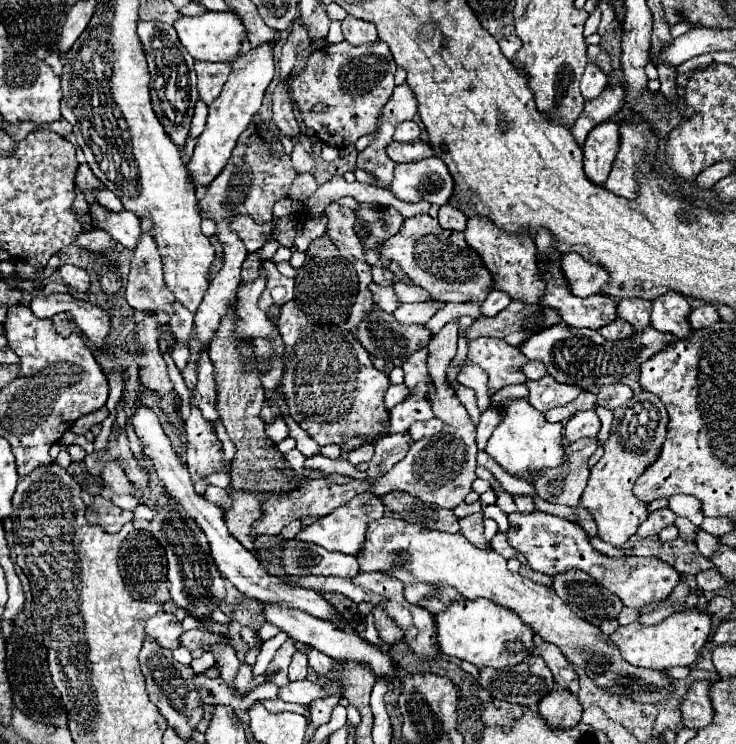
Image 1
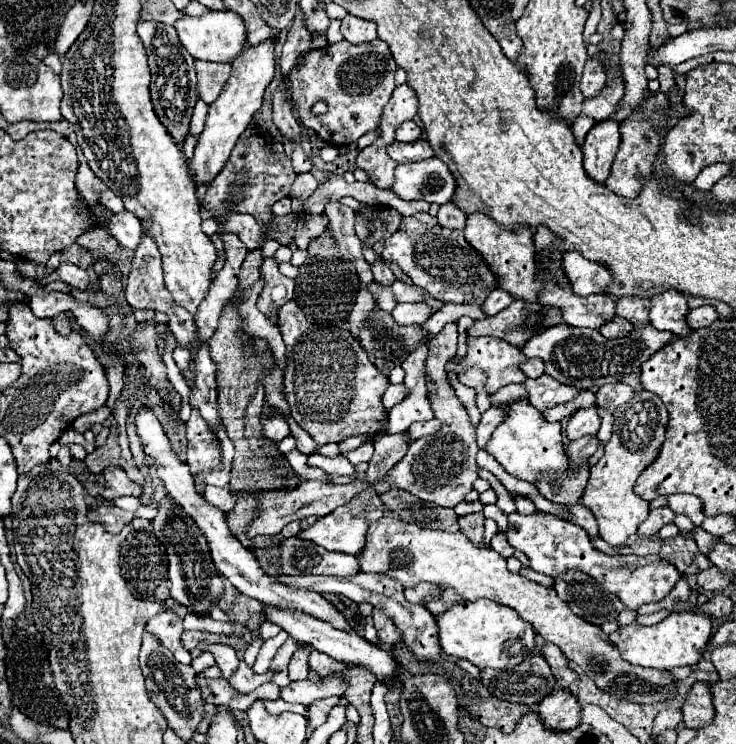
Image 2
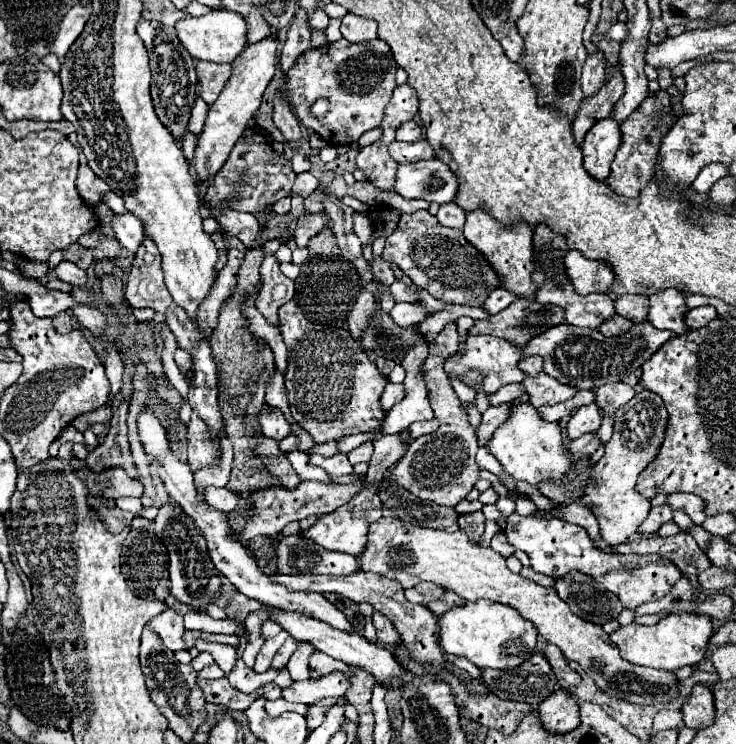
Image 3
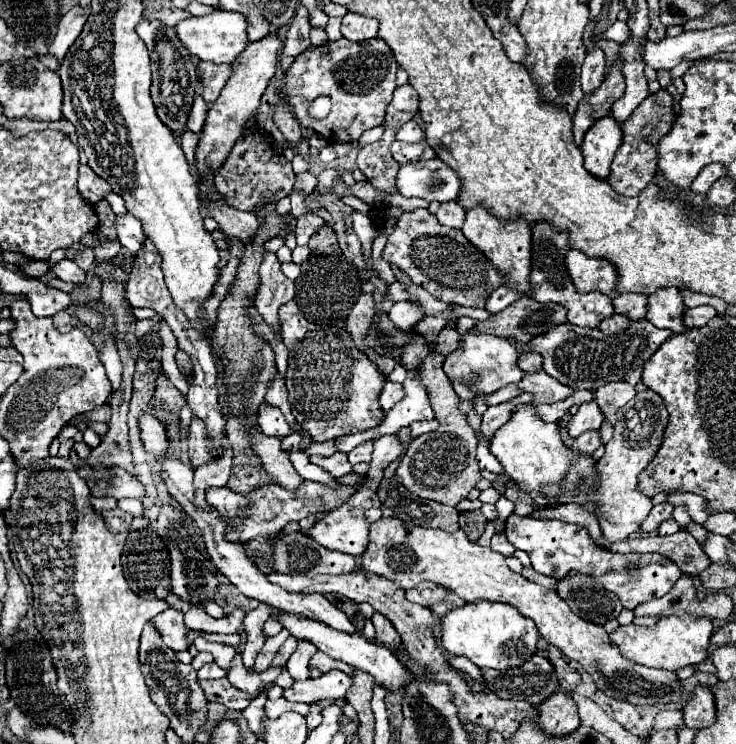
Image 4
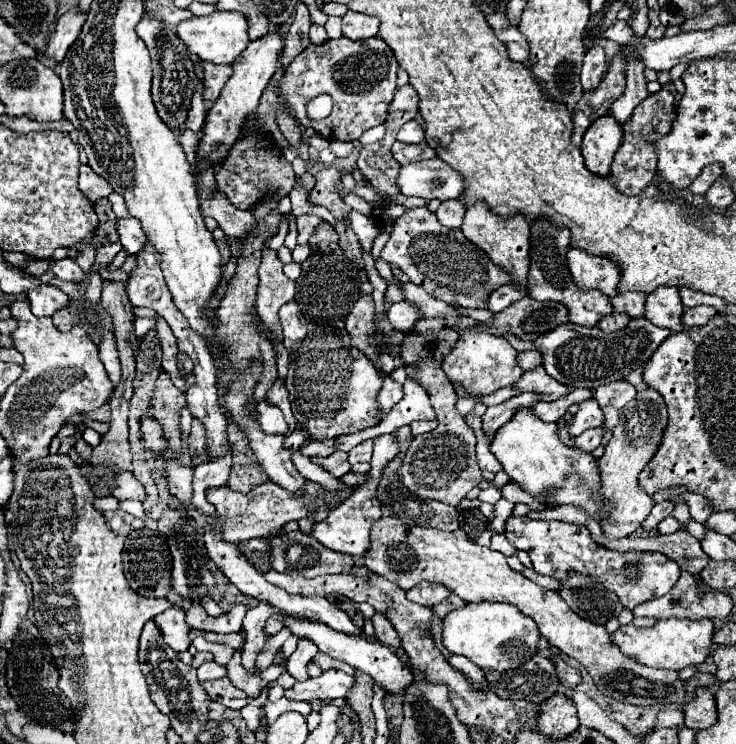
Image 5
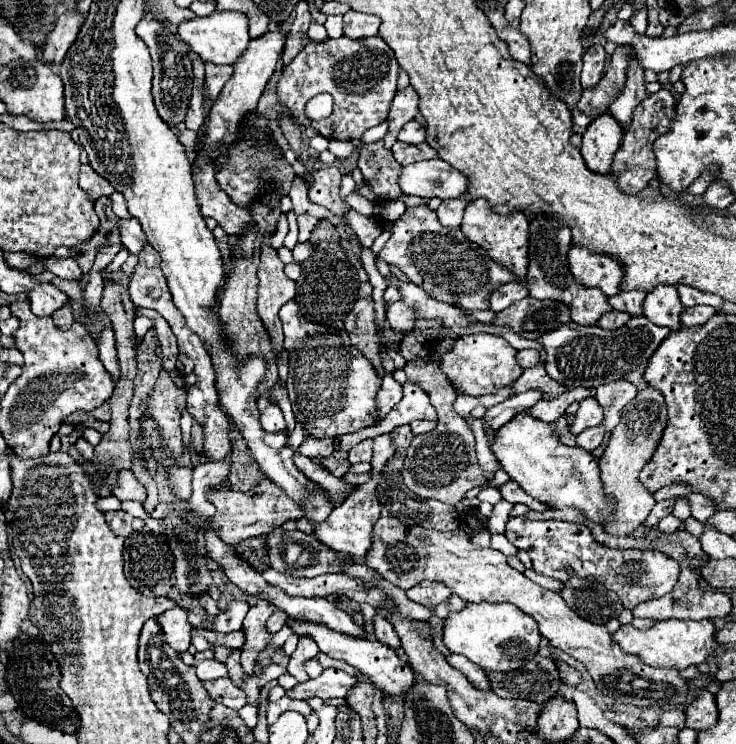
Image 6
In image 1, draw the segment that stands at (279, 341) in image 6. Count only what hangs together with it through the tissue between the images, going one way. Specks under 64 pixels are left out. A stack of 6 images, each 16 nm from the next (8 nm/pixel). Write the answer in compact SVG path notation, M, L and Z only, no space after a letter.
M274 260L262 262L262 272L266 274L266 288L258 300L260 310L268 312L272 306L282 306L294 296L294 280L286 278L278 272Z

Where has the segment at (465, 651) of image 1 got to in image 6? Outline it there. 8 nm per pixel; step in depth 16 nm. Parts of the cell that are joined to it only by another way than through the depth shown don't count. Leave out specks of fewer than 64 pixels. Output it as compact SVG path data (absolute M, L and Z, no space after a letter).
M468 604L460 612L452 612L444 620L442 642L450 652L466 656L486 672L510 672L524 668L540 648L540 630L536 620L520 612L514 604Z

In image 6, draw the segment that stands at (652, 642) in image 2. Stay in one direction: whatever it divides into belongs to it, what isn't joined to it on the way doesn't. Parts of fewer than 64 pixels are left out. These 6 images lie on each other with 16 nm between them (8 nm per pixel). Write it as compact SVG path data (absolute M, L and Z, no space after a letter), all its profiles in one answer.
M664 620L656 622L648 630L636 630L630 624L620 626L618 632L612 634L614 642L618 642L628 654L638 654L642 662L652 666L672 666L684 670L688 666L700 666L708 660L708 656L716 650L716 628L712 620Z

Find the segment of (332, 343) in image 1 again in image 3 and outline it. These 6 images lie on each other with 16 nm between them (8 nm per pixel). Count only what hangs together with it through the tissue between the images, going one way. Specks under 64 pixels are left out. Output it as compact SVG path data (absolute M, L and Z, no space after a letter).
M290 300L280 308L280 334L290 358L284 380L292 416L314 442L340 440L342 436L374 430L382 424L380 394L386 378L346 330L314 328L314 324L304 320L298 304Z

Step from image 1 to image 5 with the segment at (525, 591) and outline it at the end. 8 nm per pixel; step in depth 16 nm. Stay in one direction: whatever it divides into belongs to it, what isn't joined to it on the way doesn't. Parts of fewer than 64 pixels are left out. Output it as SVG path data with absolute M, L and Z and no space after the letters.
M382 516L372 526L372 544L370 550L364 554L364 566L398 584L402 590L410 590L422 580L430 580L442 582L466 602L486 600L514 604L516 608L520 608L520 612L534 618L540 634L552 646L576 658L594 678L598 690L614 700L634 706L684 704L686 700L686 686L676 670L650 668L646 664L640 664L636 658L622 654L604 626L582 620L568 608L558 592L546 590L520 572L512 570L506 564L504 554L472 544L462 528L458 528L456 532L440 532L422 526L406 526L398 518Z

